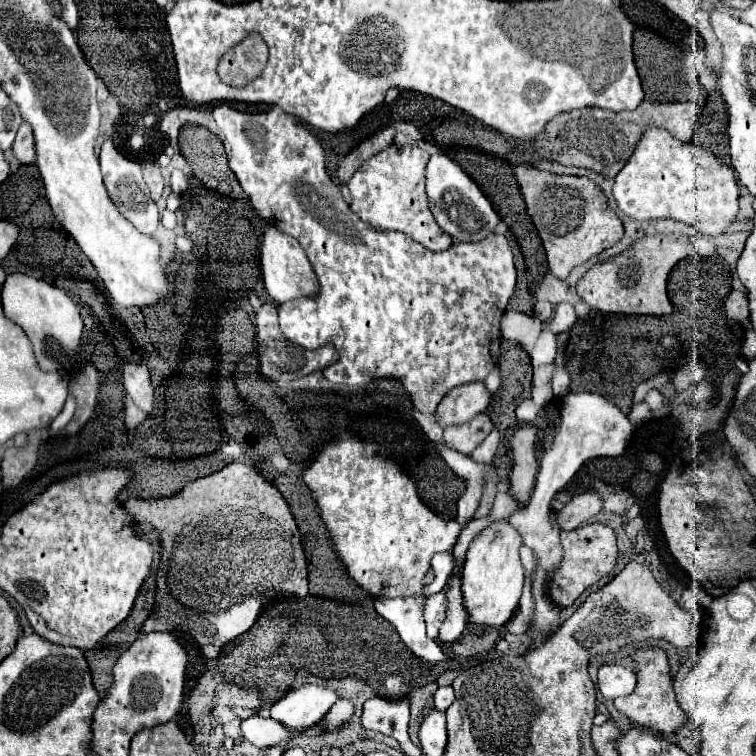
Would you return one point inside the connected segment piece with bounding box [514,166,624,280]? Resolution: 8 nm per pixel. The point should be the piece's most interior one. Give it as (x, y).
(572, 216)

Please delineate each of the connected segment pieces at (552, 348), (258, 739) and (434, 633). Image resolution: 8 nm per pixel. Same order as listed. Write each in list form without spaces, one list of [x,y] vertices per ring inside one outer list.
[[[543,330],[538,340],[536,340],[536,346],[532,348],[530,352],[530,362],[532,366],[542,366],[542,364],[552,364],[555,361],[557,355],[557,342],[556,335],[548,330]]]
[[[250,716],[240,724],[242,730],[242,738],[252,742],[258,748],[268,748],[274,746],[280,740],[288,738],[288,730],[282,728],[282,724],[278,724],[272,718],[264,718],[264,716]]]
[[[438,592],[438,594],[428,598],[428,602],[424,606],[423,616],[427,636],[432,640],[437,639],[440,624],[446,616],[446,592]]]

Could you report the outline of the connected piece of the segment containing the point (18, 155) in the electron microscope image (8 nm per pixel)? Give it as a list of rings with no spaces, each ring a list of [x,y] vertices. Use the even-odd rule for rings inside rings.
[[[22,122],[16,134],[16,140],[12,144],[12,154],[20,164],[34,164],[36,160],[36,152],[34,152],[34,136],[32,136],[32,128]]]

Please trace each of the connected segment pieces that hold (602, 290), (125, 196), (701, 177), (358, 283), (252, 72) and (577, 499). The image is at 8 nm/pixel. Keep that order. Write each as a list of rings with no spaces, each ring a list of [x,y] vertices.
[[[656,234],[646,236],[634,242],[624,254],[618,254],[612,260],[604,260],[594,264],[578,282],[578,296],[602,312],[618,312],[618,314],[652,314],[662,316],[672,312],[672,304],[666,292],[666,278],[670,270],[682,258],[690,256],[694,250],[686,236],[676,234]]]
[[[104,140],[102,144],[100,166],[108,196],[112,196],[116,204],[120,202],[122,216],[128,220],[142,220],[142,208],[156,208],[142,178],[140,166],[124,158],[114,148],[112,140]]]
[[[648,126],[638,140],[634,154],[615,177],[613,196],[616,204],[634,220],[672,218],[694,226],[700,234],[717,238],[717,250],[734,252],[730,239],[722,239],[722,232],[734,224],[738,216],[738,182],[728,164],[708,152],[696,142],[680,142],[670,132],[658,126]]]
[[[222,104],[212,114],[230,146],[230,170],[236,174],[252,206],[262,218],[286,228],[300,242],[316,272],[320,284],[316,296],[288,300],[278,306],[278,314],[282,332],[302,348],[316,350],[324,344],[336,348],[340,360],[322,370],[326,380],[364,384],[378,378],[398,378],[410,394],[414,408],[422,414],[434,414],[446,392],[462,384],[484,382],[490,370],[498,368],[502,336],[500,328],[496,328],[496,316],[500,326],[516,286],[514,258],[504,234],[492,232],[486,240],[454,242],[444,252],[432,252],[406,234],[374,230],[344,200],[340,204],[340,188],[326,174],[324,148],[306,124],[278,106],[266,114],[244,114]]]
[[[258,34],[246,36],[218,62],[218,74],[222,82],[232,86],[244,86],[252,82],[268,62],[268,48]]]
[[[586,492],[580,496],[574,496],[570,502],[564,504],[562,510],[558,510],[558,522],[562,530],[574,530],[580,524],[588,522],[602,510],[602,498],[598,492]]]

